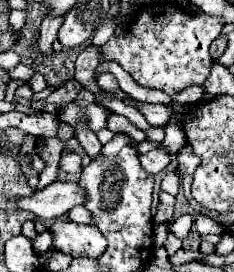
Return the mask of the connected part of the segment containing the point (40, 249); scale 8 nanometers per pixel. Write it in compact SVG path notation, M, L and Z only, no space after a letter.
M44 230L42 234L38 234L34 240L32 240L32 248L36 250L38 256L42 256L46 250L50 250L52 246L52 232L50 230Z

